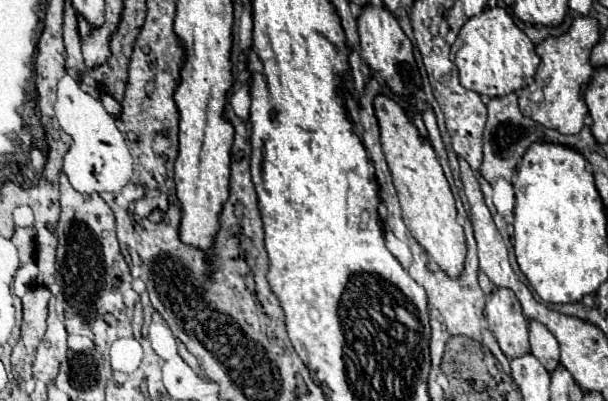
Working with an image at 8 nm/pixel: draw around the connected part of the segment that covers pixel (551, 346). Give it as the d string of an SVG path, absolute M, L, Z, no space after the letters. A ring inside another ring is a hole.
M529 321L529 343L531 343L531 353L543 363L547 371L553 371L555 365L559 363L559 345L553 333L545 329L539 321Z

